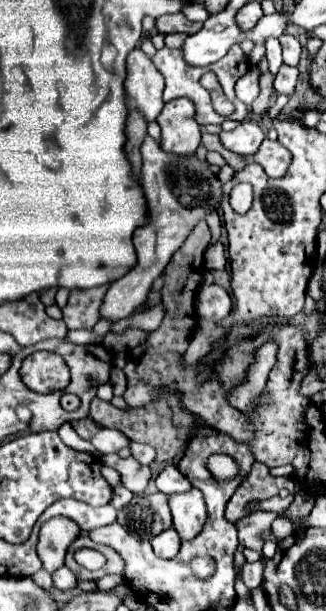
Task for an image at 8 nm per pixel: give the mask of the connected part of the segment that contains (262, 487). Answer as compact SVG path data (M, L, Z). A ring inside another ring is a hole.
M254 462L254 466L250 468L250 474L246 474L246 478L242 480L240 488L234 492L234 496L230 498L228 506L226 506L225 516L230 522L236 522L238 518L248 516L248 504L250 502L262 502L268 500L272 496L276 496L282 488L298 488L298 482L288 476L280 476L274 478L268 474L268 468L260 462Z

